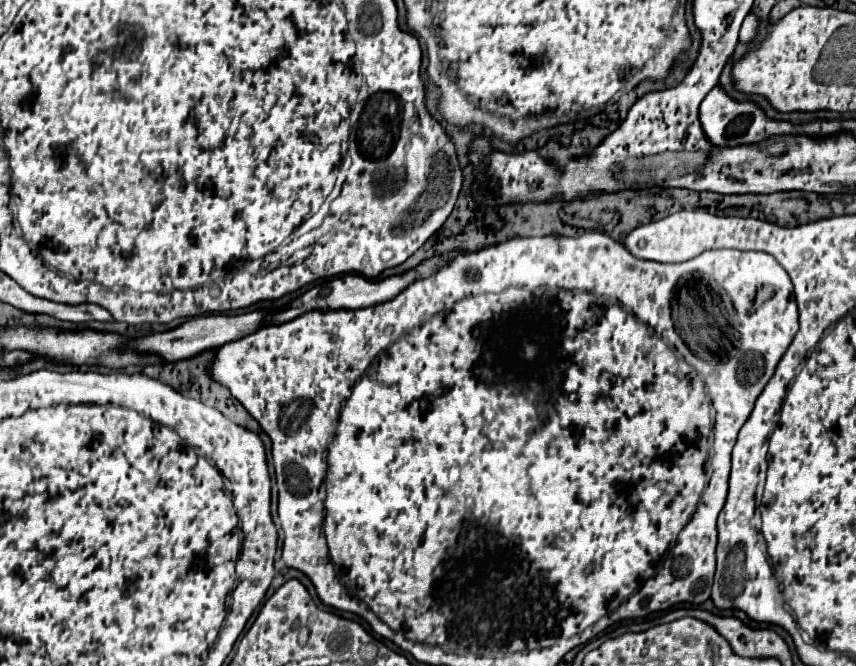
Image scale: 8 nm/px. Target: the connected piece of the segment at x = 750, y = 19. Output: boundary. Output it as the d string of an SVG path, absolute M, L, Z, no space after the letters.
M747 16L743 26L741 26L741 32L739 32L739 40L741 42L751 42L755 36L757 36L757 28L759 28L759 22L757 22L757 16Z

